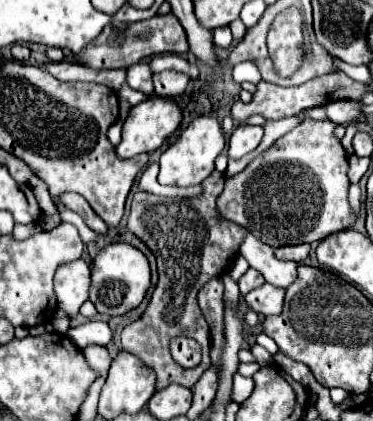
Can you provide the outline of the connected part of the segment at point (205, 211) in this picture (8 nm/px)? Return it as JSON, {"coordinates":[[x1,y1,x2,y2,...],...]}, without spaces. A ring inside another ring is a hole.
{"coordinates":[[217,170,205,180,203,200,181,200,181,198,163,198,147,192,135,192,131,202,131,214,127,228,139,236,157,256,159,284,149,300,145,314,127,324,121,332,123,350,139,356,149,368,157,374,157,390,167,388,169,384,181,384,193,388,201,374,209,368,209,326,201,308,197,304,197,292,201,286,225,272,229,260,237,254,237,248,243,238,243,228,235,222,223,220,217,210,217,198,223,192,225,176],[175,336,195,338,203,348,203,360,197,368,181,368,169,354,169,342]]}

